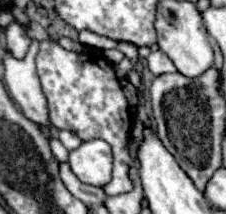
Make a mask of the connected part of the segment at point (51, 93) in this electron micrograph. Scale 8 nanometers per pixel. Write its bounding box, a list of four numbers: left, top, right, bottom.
[37,40,133,196]

